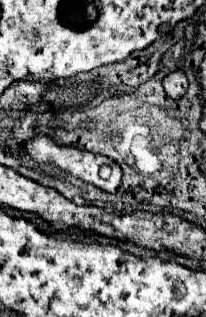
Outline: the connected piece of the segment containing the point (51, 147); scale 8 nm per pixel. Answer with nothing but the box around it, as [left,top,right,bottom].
[22,133,122,193]

